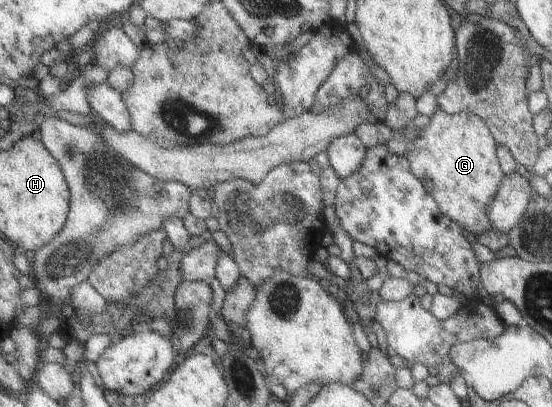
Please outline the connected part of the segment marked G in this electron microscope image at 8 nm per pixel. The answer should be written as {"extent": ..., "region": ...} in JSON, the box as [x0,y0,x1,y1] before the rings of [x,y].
{"extent":[404,109,503,236],"region":[[[438,109],[429,116],[429,123],[420,129],[419,135],[407,141],[404,155],[409,159],[411,171],[423,181],[443,215],[459,223],[459,227],[472,236],[490,230],[485,217],[487,203],[495,197],[503,179],[494,137],[479,117],[467,113],[449,114]]]}

